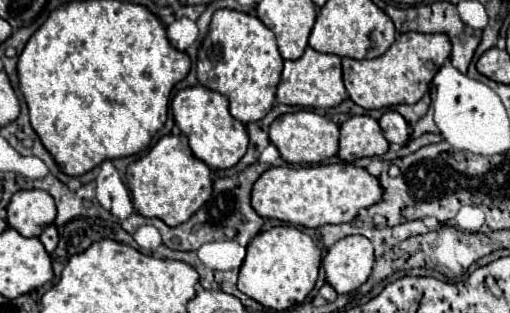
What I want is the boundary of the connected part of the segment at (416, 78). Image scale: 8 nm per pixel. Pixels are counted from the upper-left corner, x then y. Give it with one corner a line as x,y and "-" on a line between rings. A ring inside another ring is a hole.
414,31
402,33
392,43
392,47
376,59
364,59
364,61
356,61
350,57
342,59
346,91
350,99
364,109
382,109
400,103
412,105
420,101
422,95
428,91
434,73
450,57
450,51
452,43
446,33
430,33
430,35

